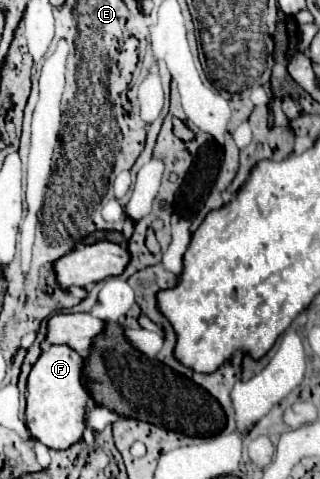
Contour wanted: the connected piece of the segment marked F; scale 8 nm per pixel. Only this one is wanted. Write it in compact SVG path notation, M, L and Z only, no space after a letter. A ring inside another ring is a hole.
M66 345L44 347L38 361L32 365L28 375L26 391L26 427L30 435L50 447L50 449L68 449L80 441L84 431L84 413L94 407L90 393L82 383L82 357Z

